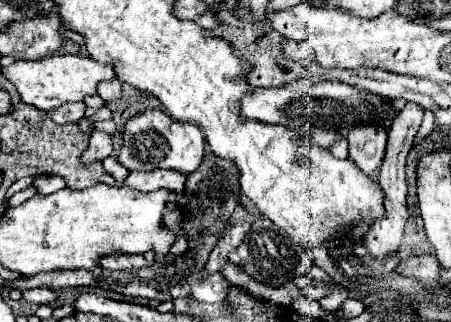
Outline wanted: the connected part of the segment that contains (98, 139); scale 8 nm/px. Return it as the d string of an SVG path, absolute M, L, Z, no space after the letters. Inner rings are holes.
M93 131L89 139L89 148L83 154L81 162L89 164L93 160L105 160L111 154L111 150L113 150L113 142L110 134L103 131Z

